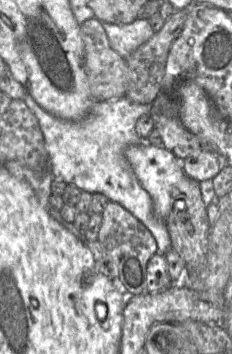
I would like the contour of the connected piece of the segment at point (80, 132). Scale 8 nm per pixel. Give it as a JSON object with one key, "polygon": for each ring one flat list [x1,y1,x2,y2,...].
{"polygon":[[28,93,23,101,39,122,54,178,91,194,103,194,109,201,122,205,149,229,157,241,157,253,165,255,172,248,166,221,155,215,150,194,140,184,125,156,127,147,146,142,138,135,136,124,141,117,150,114,151,105,135,103,125,97,94,102,83,119,68,121,45,111]]}

